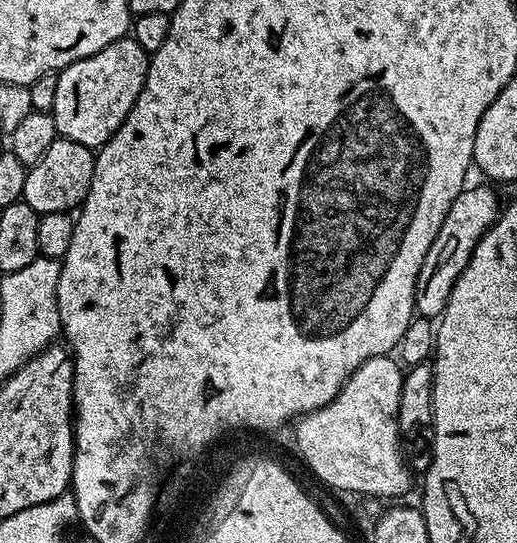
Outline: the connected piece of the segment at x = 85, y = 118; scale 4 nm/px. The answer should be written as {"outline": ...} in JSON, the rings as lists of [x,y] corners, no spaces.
{"outline":[[[123,38],[104,46],[104,50],[61,69],[58,72],[56,102],[52,113],[59,137],[72,142],[80,142],[80,146],[88,146],[95,150],[108,143],[112,134],[116,134],[116,130],[124,122],[128,110],[132,110],[132,106],[144,86],[144,78],[149,65],[148,53],[133,38]]]}

